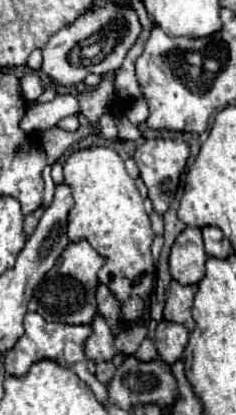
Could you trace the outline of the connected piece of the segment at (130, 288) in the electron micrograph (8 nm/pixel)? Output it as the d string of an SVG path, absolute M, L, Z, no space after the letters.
M88 147L88 149L78 149L74 151L66 161L64 161L64 183L72 189L74 197L74 207L68 213L68 237L70 241L80 241L86 237L98 253L106 255L106 265L98 271L100 283L110 287L110 291L120 299L122 305L122 319L136 321L140 315L144 315L148 309L144 307L144 299L152 295L154 291L154 263L150 255L150 245L154 239L150 219L144 211L142 197L136 189L134 179L126 173L122 157L112 149L112 147Z

